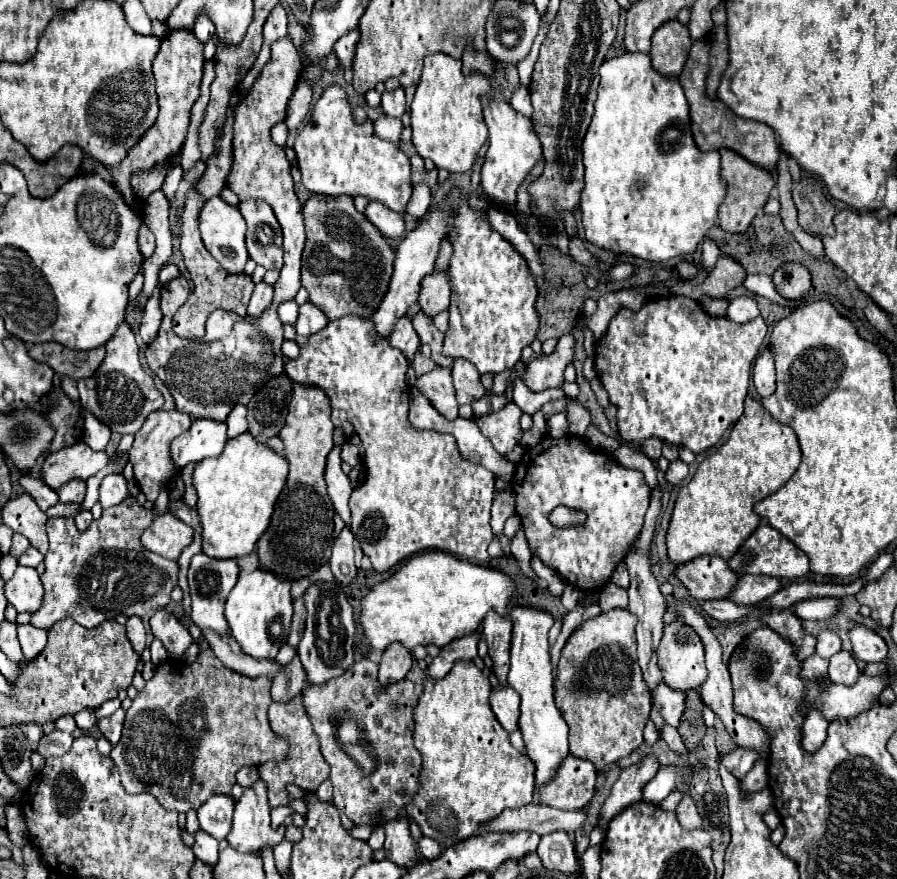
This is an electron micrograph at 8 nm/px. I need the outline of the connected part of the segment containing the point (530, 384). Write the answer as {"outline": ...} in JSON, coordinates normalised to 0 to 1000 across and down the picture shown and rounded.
{"outline":[[[633,379],[624,383],[622,395],[615,404],[593,408],[586,415],[586,424],[582,429],[584,438],[595,447],[602,447],[613,440],[622,440],[629,433],[627,429],[629,418],[638,411],[638,406],[640,406],[640,383]]]}

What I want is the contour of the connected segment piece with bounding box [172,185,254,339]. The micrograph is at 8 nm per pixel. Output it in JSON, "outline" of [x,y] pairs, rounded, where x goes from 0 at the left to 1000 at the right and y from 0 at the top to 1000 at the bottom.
{"outline":[[[214,210],[210,217],[210,226],[207,226],[207,235],[203,240],[203,267],[201,267],[201,286],[205,292],[205,301],[214,315],[216,329],[214,336],[210,338],[210,342],[205,345],[205,349],[201,349],[201,354],[194,358],[194,377],[198,383],[205,386],[225,386],[227,383],[227,367],[232,363],[232,358],[241,352],[250,352],[250,354],[261,354],[268,361],[274,361],[274,349],[283,329],[283,322],[276,313],[256,313],[252,311],[245,299],[241,299],[241,295],[236,295],[236,290],[232,290],[225,272],[223,272],[223,263],[221,263],[221,245],[225,238],[227,229],[223,226],[223,222],[219,222],[219,213]]]}

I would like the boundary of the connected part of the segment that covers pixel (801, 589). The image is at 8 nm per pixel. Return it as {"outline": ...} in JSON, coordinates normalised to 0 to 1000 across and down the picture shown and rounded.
{"outline":[[[954,659],[948,666],[910,666],[910,663],[883,663],[867,675],[863,675],[854,686],[858,686],[863,693],[878,693],[892,684],[910,681],[910,679],[941,679],[941,677],[954,677],[963,668],[963,659]]]}

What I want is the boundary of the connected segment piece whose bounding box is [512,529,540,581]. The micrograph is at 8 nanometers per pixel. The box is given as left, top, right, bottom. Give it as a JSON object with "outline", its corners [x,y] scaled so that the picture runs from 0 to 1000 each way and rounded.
{"outline":[[[580,602],[577,606],[575,606],[575,611],[571,613],[571,634],[580,641],[580,650],[586,654],[586,656],[591,656],[593,661],[602,661],[600,659],[600,654],[593,650],[593,645],[591,645],[591,636],[593,636],[593,629],[589,627],[589,620],[584,618],[584,604]]]}

